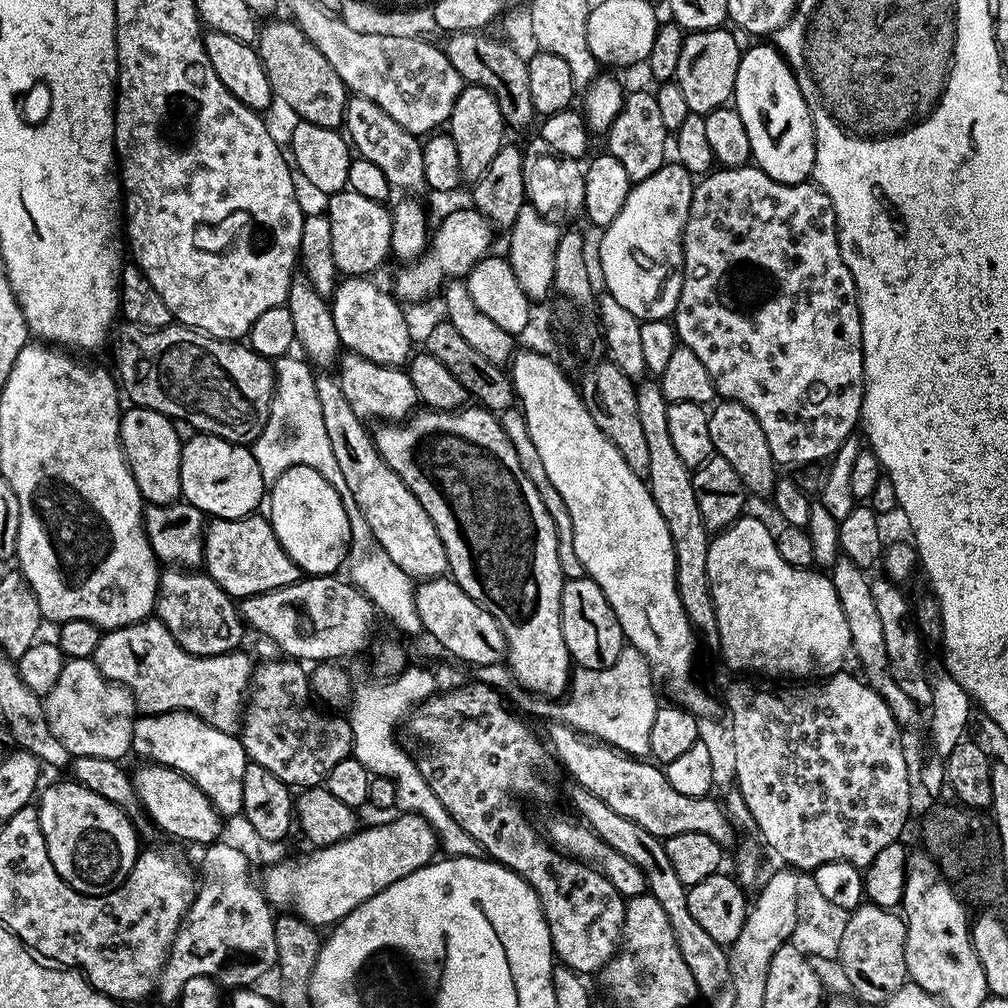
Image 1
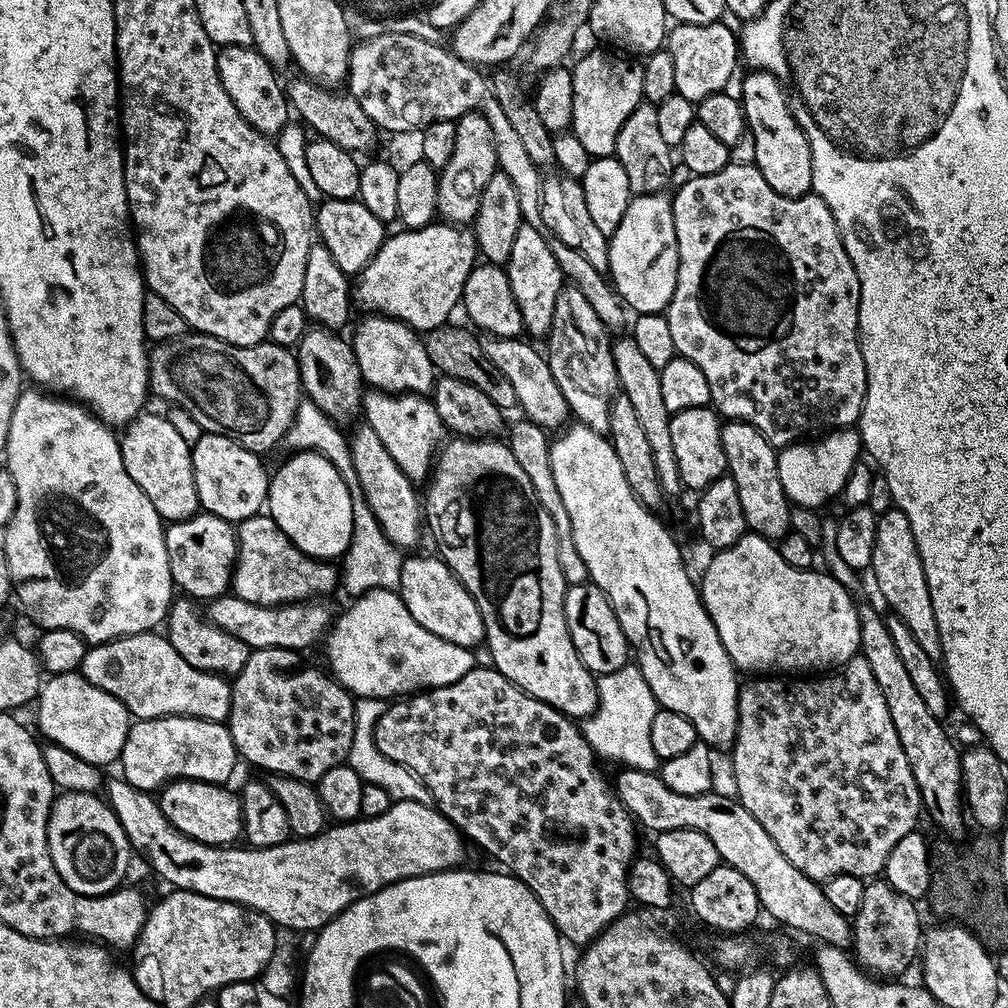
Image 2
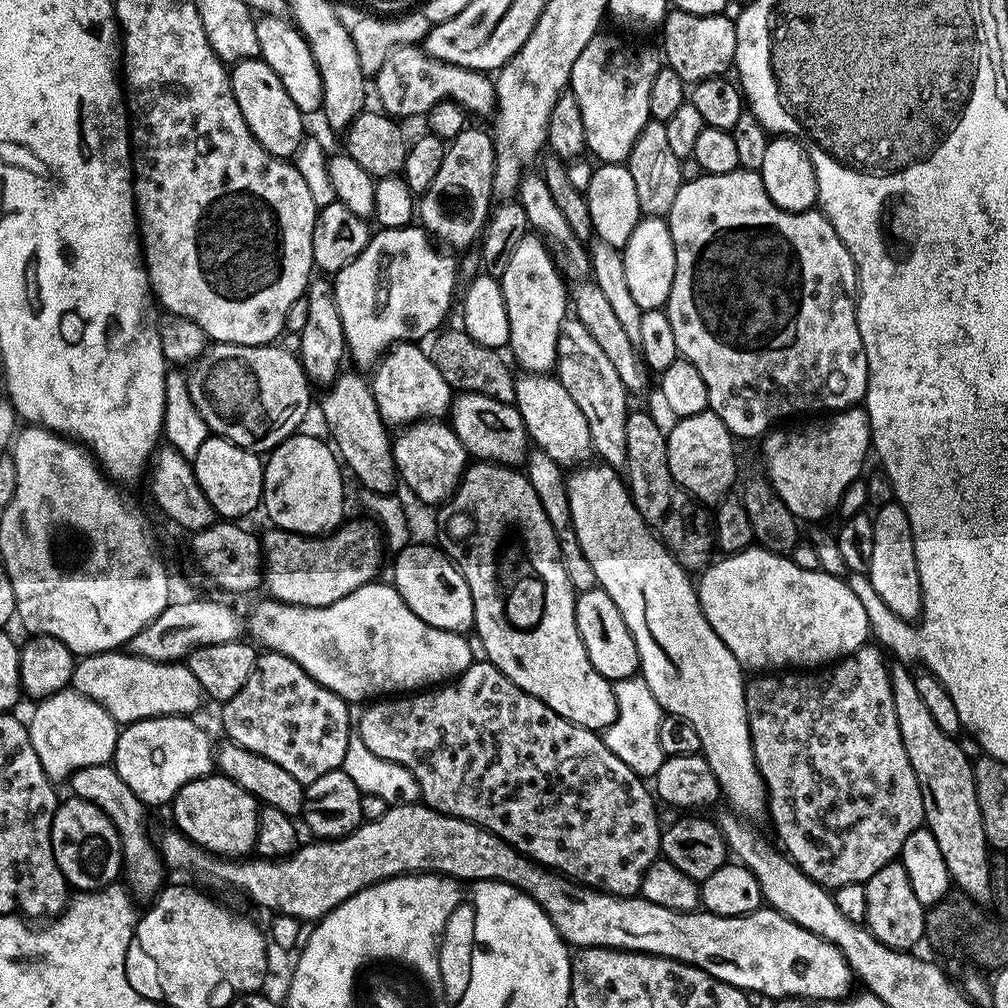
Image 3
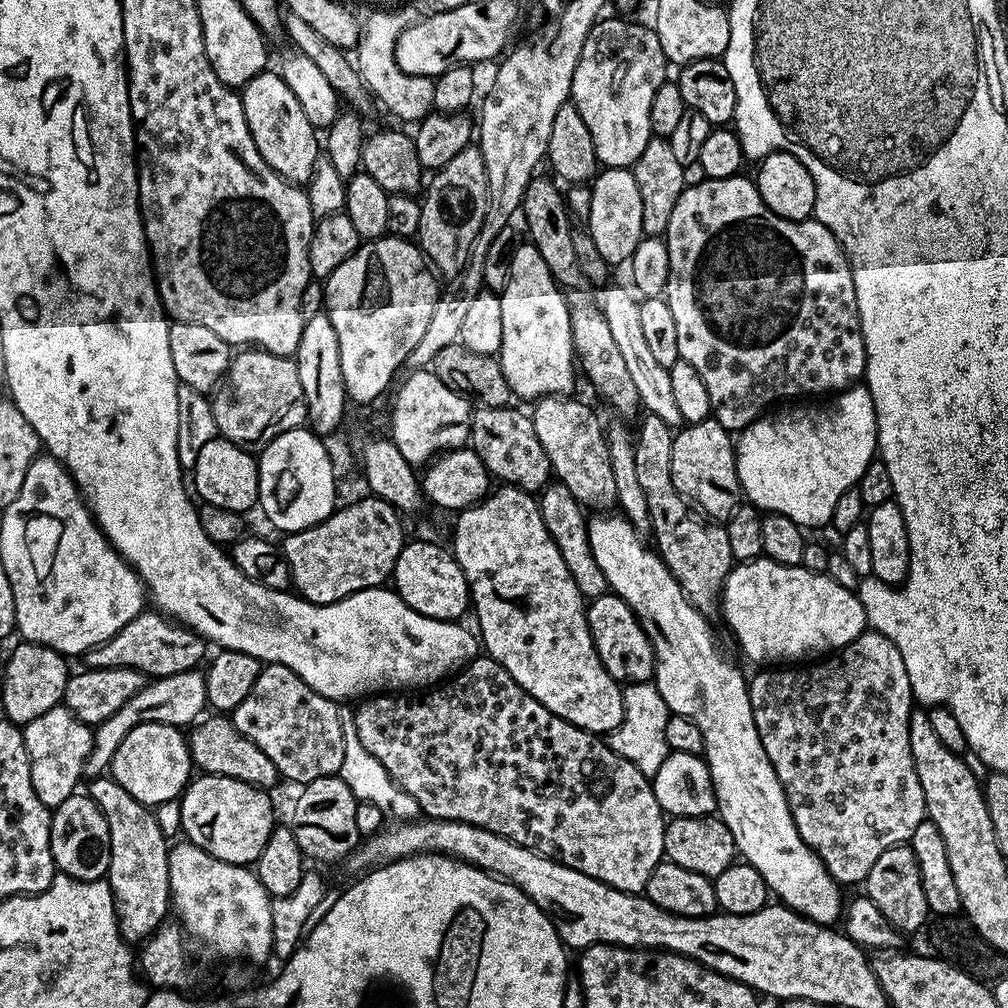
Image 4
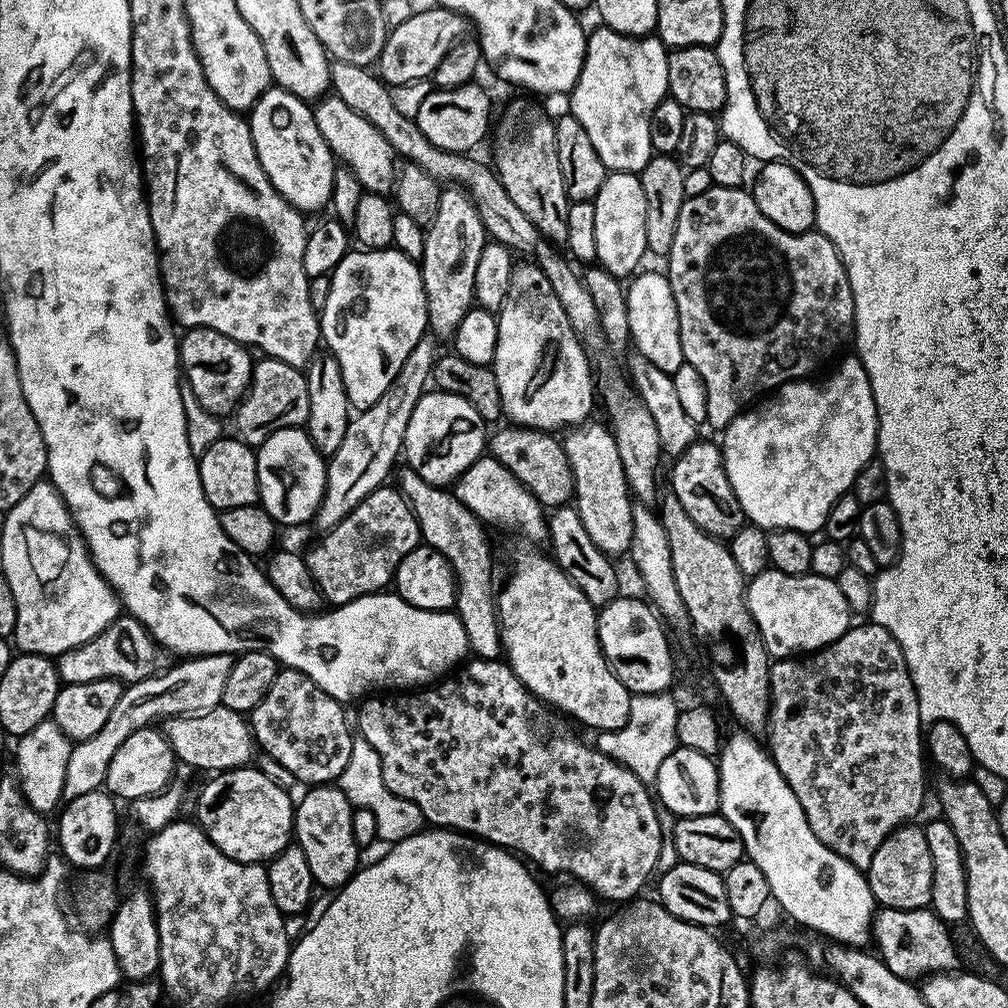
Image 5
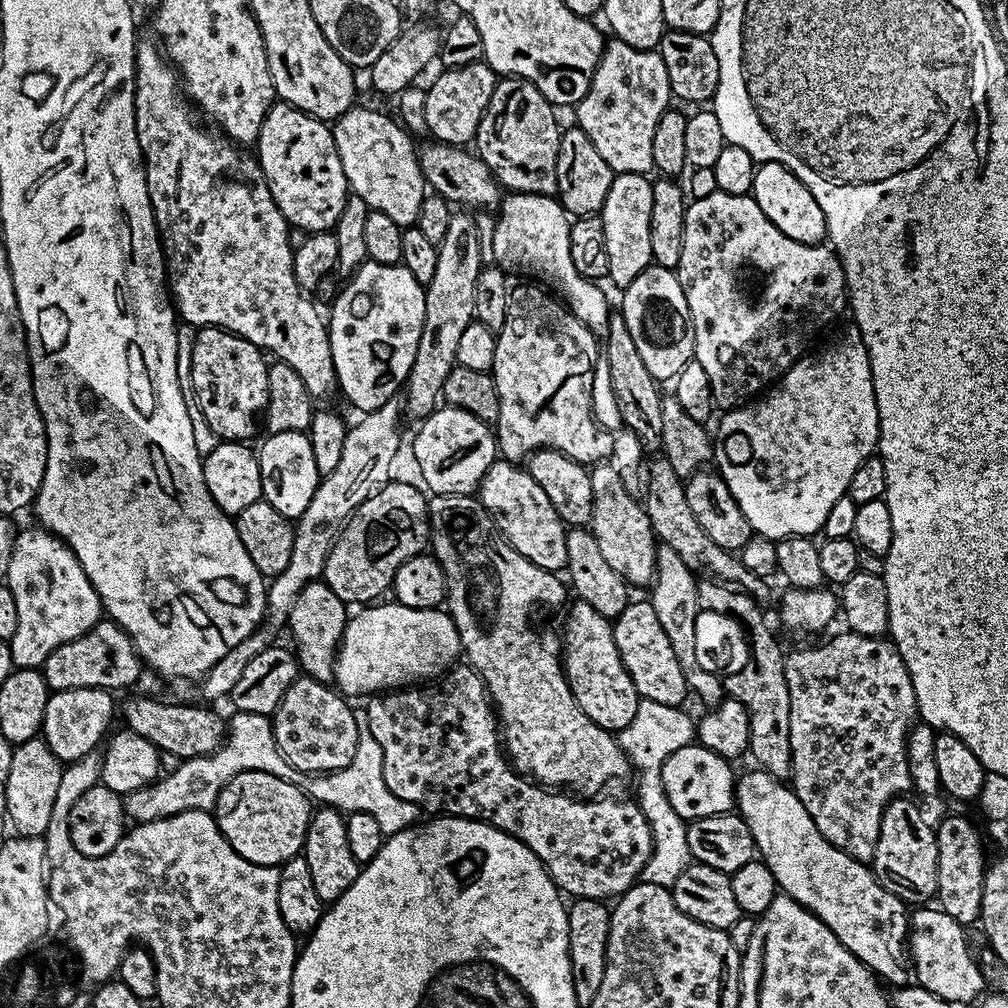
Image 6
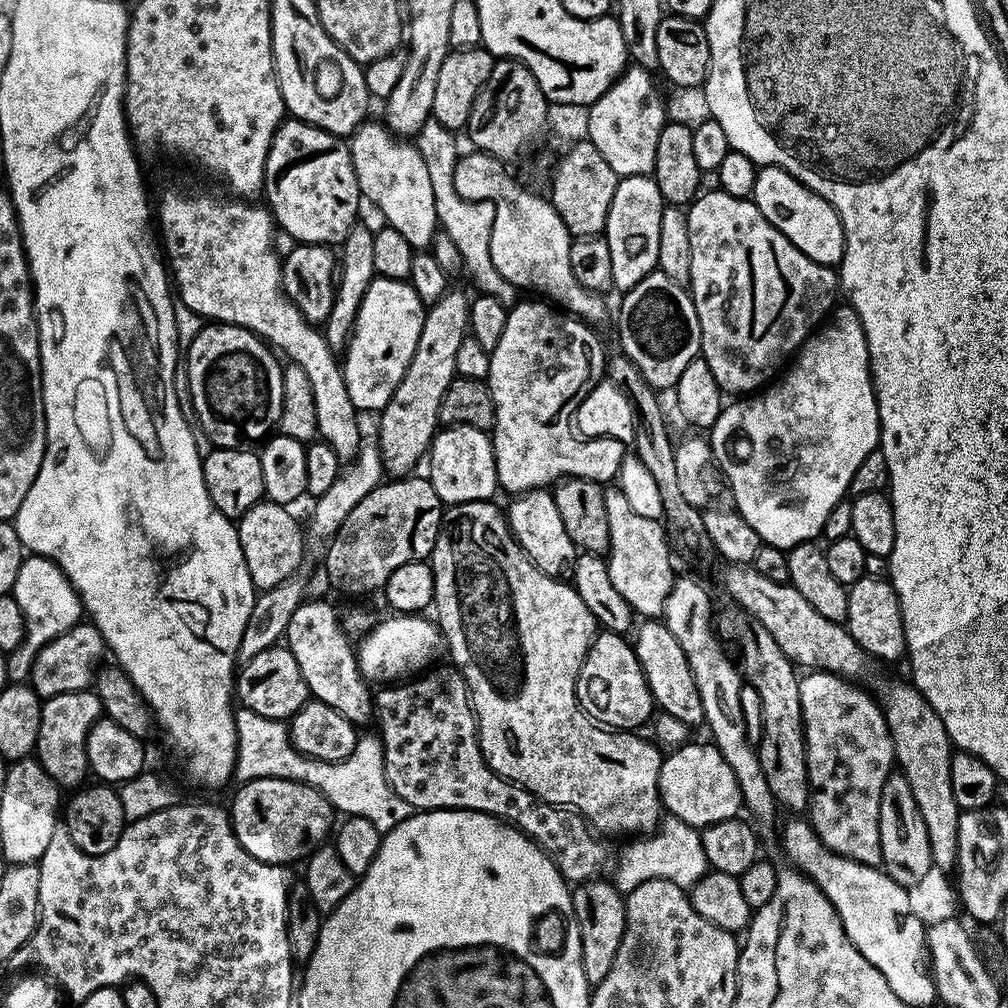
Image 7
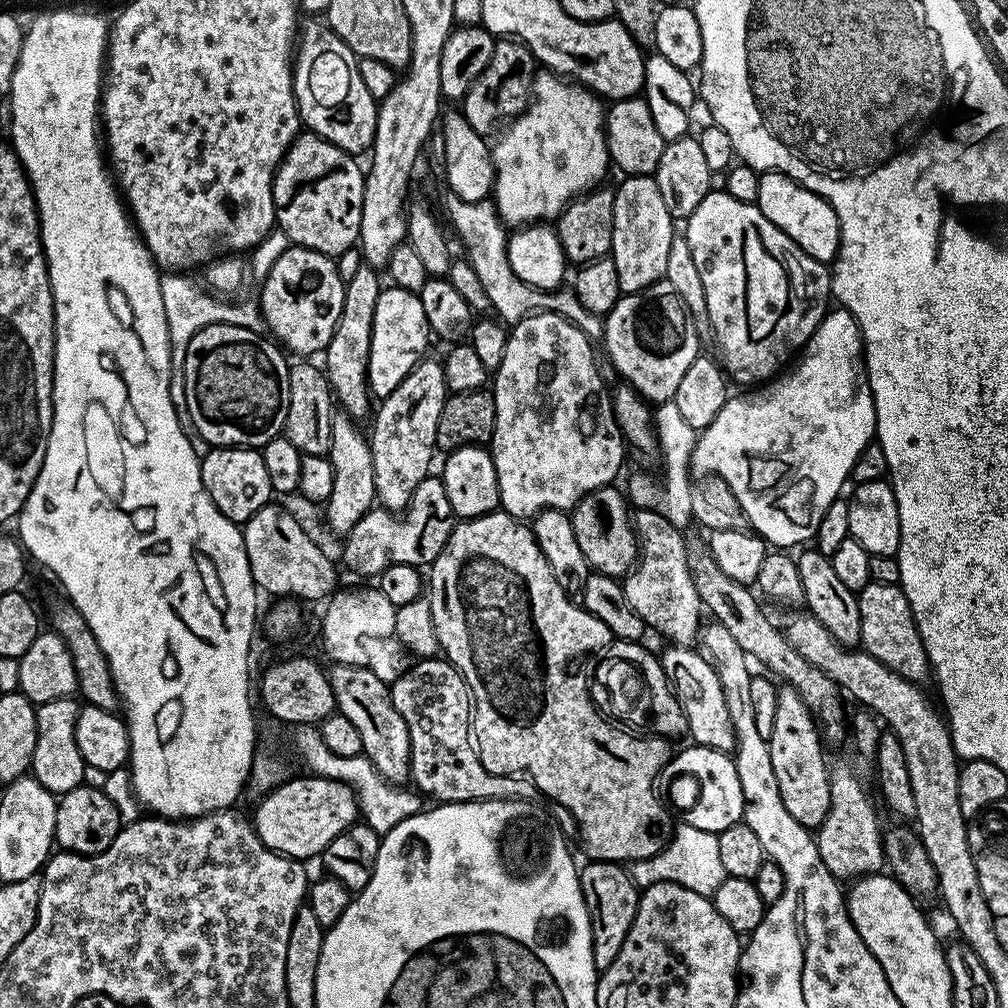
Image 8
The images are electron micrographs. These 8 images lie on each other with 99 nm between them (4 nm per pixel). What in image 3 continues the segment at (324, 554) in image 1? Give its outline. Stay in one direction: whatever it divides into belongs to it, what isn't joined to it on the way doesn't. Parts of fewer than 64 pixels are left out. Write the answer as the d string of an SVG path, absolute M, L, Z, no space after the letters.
M293 433L267 455L262 506L275 527L300 535L323 535L335 531L346 514L342 466L326 440L302 433Z

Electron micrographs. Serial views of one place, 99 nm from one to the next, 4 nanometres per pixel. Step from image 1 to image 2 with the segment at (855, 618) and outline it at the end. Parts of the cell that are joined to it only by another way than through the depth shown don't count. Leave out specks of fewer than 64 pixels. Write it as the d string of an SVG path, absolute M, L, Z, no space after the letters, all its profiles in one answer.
M868 604L859 605L861 622L861 642L859 655L870 662L870 670L874 670L874 678L878 678L878 690L882 690L882 698L886 698L886 706L890 706L890 718L894 718L894 730L898 730L898 742L902 742L902 750L906 750L906 758L910 762L910 770L916 779L916 785L920 791L920 803L923 811L932 815L932 820L941 828L941 833L949 837L959 837L959 832L966 824L966 805L962 799L962 766L960 765L961 749L956 748L954 741L948 737L948 732L943 728L941 717L930 714L926 707L926 702L922 702L918 689L914 682L910 682L910 673L906 671L906 665L902 663L902 658L894 646L894 638L890 638L887 619L879 616Z

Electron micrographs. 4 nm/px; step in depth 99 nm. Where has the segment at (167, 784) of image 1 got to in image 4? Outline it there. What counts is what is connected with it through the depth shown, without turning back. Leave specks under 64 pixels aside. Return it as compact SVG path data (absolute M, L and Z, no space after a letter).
M197 775L178 800L180 828L188 835L185 836L187 843L206 850L206 854L214 854L214 858L222 858L222 862L245 866L255 865L257 858L262 854L262 846L266 846L273 828L278 824L275 814L272 813L272 800L268 796L271 795L265 789L256 788L253 784L247 784L238 778Z

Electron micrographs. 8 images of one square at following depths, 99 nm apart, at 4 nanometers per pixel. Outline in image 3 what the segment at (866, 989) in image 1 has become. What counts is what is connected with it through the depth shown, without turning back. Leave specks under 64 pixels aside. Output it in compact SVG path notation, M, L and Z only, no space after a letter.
M893 862L882 866L882 870L878 870L878 874L874 874L874 878L870 878L863 885L866 894L866 914L863 923L872 936L891 948L915 949L915 944L924 940L926 905L918 902L914 895L910 874L906 874L900 863Z

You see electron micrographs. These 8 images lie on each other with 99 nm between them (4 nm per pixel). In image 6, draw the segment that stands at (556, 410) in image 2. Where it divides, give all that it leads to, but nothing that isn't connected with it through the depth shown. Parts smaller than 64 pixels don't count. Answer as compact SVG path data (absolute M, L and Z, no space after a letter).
M601 462L591 469L592 523L590 530L598 547L606 557L606 563L623 576L629 585L651 585L656 574L656 550L658 539L651 528L650 518L643 503L630 491L618 476L611 462Z

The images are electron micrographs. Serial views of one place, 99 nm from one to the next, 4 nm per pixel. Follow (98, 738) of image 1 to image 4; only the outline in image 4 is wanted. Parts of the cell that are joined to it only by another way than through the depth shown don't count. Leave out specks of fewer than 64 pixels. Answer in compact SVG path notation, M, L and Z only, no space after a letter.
M63 706L38 714L38 718L23 725L23 729L26 750L30 754L30 782L34 782L34 794L42 798L46 807L55 810L79 789L76 787L80 780L82 784L84 763L92 749L93 729Z

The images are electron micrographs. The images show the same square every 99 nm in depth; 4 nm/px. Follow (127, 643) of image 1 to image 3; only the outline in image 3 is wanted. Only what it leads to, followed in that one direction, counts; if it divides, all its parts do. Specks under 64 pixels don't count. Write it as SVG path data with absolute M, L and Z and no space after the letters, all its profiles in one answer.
M127 650L99 652L81 656L72 671L71 688L86 694L114 718L117 725L127 726L155 716L188 716L196 714L206 695L187 663L154 662Z

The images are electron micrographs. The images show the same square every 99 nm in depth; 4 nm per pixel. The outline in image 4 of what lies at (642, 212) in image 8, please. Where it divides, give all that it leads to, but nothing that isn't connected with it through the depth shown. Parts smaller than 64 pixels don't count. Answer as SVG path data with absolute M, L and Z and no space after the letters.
M604 168L591 181L592 197L590 198L590 214L586 217L586 227L589 234L598 245L602 258L606 258L609 266L616 266L631 261L634 250L645 239L642 230L642 194L638 194L638 182L634 182L634 174L626 168Z

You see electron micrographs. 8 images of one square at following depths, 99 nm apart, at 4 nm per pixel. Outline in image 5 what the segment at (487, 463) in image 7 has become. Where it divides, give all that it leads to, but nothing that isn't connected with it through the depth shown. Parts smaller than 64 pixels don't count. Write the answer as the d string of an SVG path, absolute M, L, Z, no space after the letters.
M439 390L425 391L424 397L414 406L414 414L410 414L410 426L406 426L406 438L402 449L403 459L407 467L412 468L426 482L437 486L452 486L460 479L460 475L480 456L485 455L486 445L490 440L489 429L486 427L486 421L466 402L466 398L458 398L458 394L441 392Z

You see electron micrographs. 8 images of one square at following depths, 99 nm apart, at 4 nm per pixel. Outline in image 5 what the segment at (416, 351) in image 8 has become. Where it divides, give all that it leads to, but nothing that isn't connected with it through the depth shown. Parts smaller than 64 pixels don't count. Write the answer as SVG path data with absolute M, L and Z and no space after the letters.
M393 247L350 250L342 262L338 262L330 277L332 285L329 297L326 298L323 312L319 313L320 335L326 348L328 344L327 351L342 370L342 382L346 382L349 405L353 409L363 410L374 406L374 402L386 394L386 386L394 382L410 350L414 350L414 346L418 346L428 332L428 307L420 266L417 261L406 258L406 254Z

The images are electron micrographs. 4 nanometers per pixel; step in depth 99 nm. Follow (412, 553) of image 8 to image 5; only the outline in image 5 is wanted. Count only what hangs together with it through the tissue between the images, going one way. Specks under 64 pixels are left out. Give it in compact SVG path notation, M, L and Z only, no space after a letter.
M381 486L373 490L338 526L323 533L321 544L306 552L308 569L320 588L321 597L329 605L339 606L357 600L359 596L387 589L393 583L396 567L410 554L421 547L420 527L412 513L408 500L399 487Z

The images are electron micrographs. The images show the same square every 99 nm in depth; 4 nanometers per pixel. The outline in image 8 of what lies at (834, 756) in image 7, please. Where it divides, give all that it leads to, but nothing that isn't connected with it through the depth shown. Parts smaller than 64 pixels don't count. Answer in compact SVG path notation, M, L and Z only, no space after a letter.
M860 710L853 720L851 717L850 740L852 736L852 748L856 752L829 767L830 810L826 810L826 818L814 832L818 854L822 854L826 870L841 882L855 882L865 876L883 873L886 868L882 827L868 793L868 780L864 777L867 770L869 773L870 761L875 757L876 744L880 741L881 729L876 728L876 724L877 717L867 710Z

